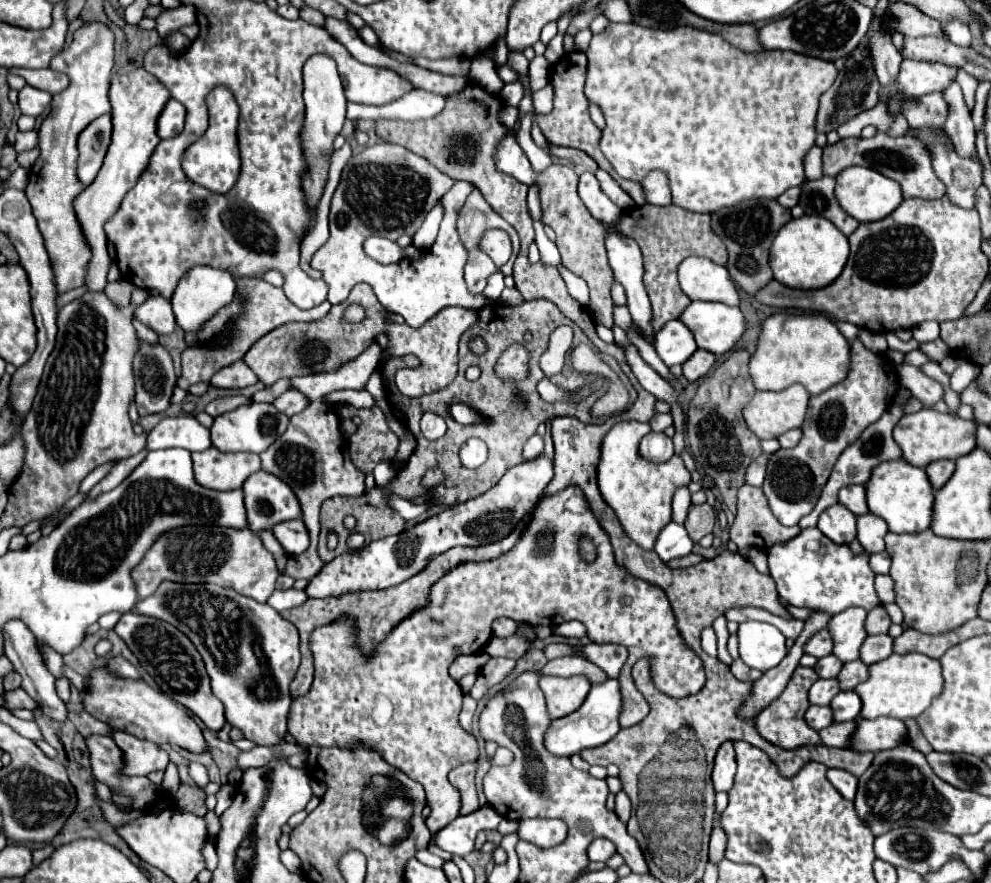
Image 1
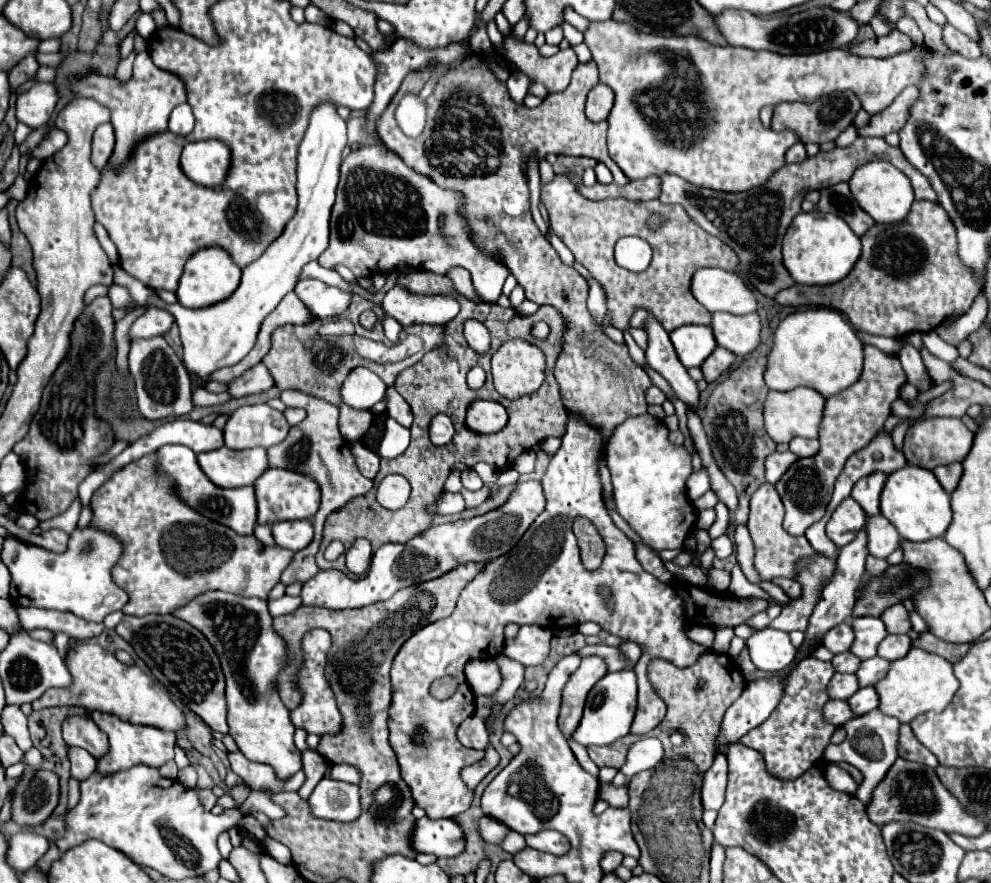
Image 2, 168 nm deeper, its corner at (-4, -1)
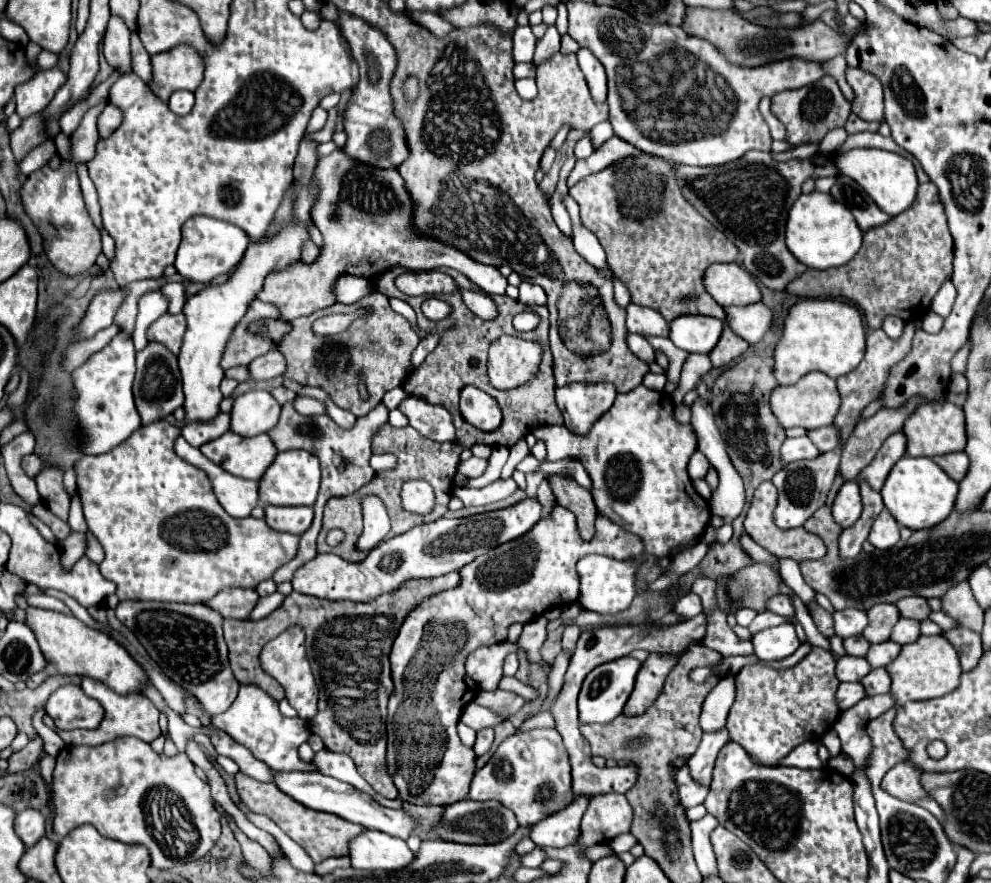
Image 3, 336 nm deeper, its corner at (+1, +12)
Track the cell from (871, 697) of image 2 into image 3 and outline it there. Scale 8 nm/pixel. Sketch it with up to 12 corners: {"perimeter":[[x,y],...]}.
{"perimeter":[[872,669],[860,683],[866,695],[888,693],[886,669]]}

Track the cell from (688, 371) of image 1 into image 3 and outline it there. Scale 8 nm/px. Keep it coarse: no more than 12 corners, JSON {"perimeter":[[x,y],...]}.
{"perimeter":[[724,325],[710,351],[712,367],[726,367],[748,343]]}

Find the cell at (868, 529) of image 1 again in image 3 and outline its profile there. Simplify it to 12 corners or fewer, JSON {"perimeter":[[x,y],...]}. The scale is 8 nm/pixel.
{"perimeter":[[884,509],[874,519],[868,541],[890,549],[900,539],[898,521]]}

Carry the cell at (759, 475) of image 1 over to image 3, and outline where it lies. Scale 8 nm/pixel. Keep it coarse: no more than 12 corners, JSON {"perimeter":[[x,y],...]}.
{"perimeter":[[808,437],[786,439],[782,463],[814,459],[818,449]]}

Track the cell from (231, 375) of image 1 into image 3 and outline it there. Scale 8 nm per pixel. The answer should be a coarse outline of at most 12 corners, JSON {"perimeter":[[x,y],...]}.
{"perimeter":[[276,349],[248,365],[250,379],[274,379],[286,369]]}

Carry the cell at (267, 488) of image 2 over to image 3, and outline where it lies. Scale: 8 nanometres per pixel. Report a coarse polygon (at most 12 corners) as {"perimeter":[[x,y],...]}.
{"perimeter":[[278,453],[260,479],[262,505],[312,505],[320,463]]}

